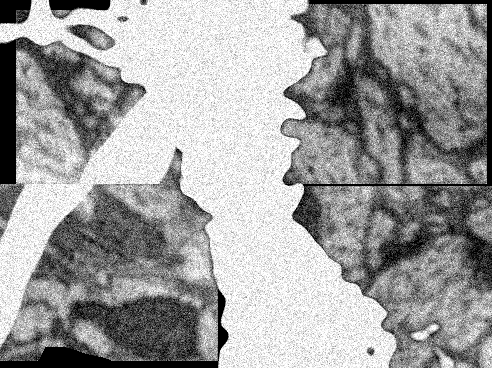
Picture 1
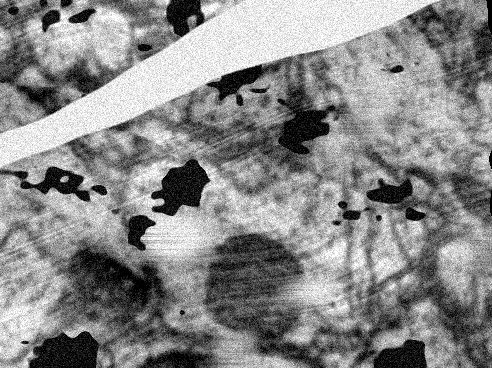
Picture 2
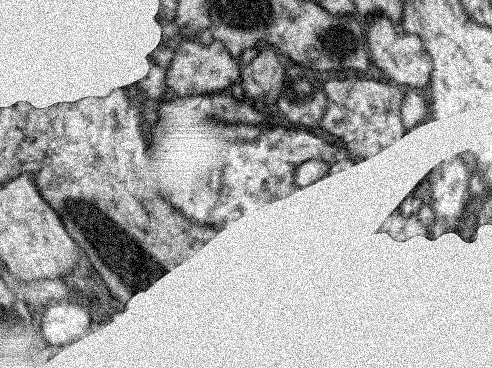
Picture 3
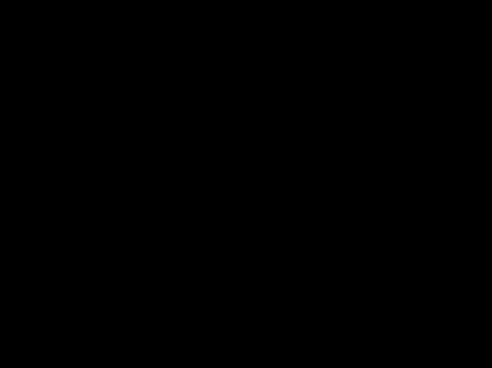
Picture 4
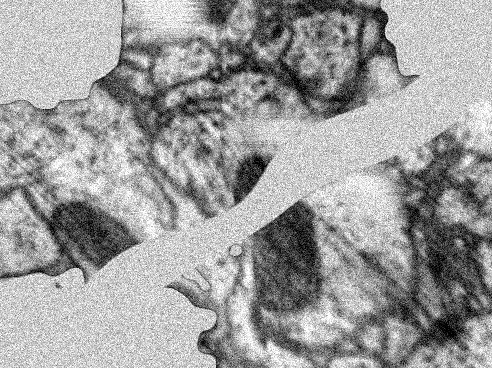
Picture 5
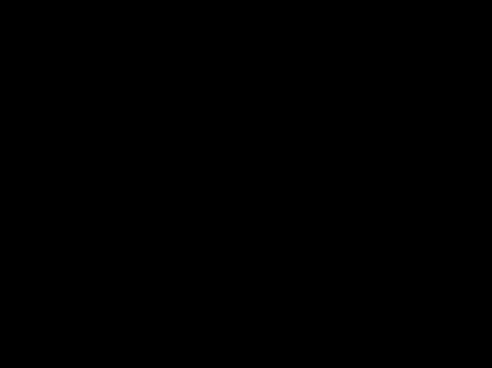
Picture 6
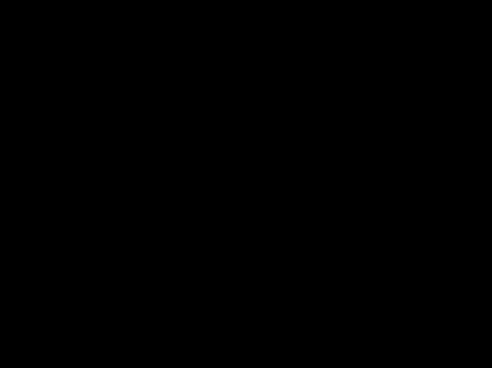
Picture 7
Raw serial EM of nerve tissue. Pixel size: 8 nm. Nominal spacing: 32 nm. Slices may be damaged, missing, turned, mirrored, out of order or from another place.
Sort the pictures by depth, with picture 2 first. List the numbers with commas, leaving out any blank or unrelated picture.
2, 1, 3, 5

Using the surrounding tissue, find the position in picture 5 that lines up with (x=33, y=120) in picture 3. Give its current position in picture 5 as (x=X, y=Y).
(x=25, y=133)

